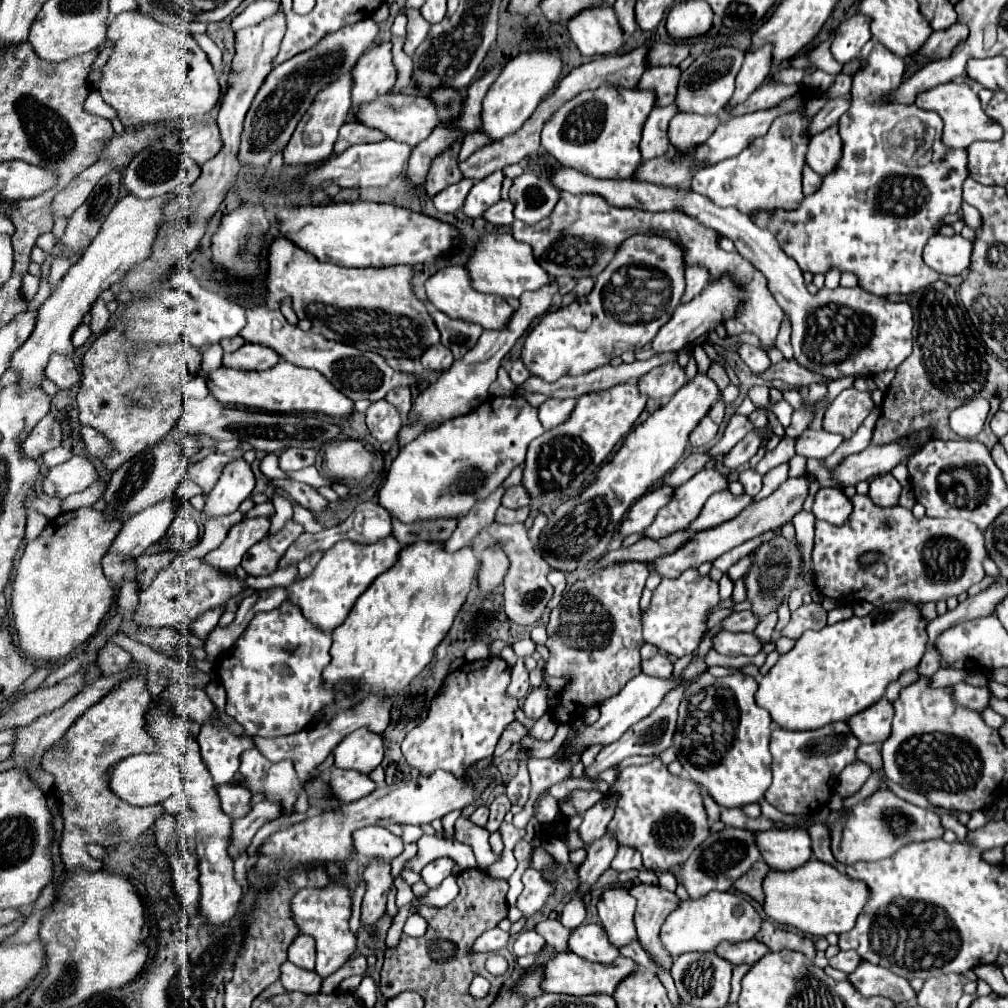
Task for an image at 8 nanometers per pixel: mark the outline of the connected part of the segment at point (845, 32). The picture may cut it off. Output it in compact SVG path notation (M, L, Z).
M855 14L847 22L841 22L841 26L835 30L831 54L841 66L845 66L859 58L861 48L869 40L871 40L871 32L867 26L867 18L859 18L859 14Z

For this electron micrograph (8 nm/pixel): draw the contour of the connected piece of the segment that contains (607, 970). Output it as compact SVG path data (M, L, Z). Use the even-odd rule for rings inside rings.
M557 952L551 960L541 964L543 974L541 974L541 984L539 988L543 992L553 992L553 994L571 994L571 996L587 996L587 994L595 994L595 992L603 992L603 994L613 994L615 986L627 976L631 974L631 970L635 970L635 962L631 962L625 956L619 956L615 962L611 964L593 964L587 962L571 952Z

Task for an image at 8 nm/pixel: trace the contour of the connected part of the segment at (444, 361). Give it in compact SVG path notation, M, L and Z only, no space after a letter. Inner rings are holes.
M435 344L423 352L419 362L429 372L445 372L453 364L453 354L443 344Z

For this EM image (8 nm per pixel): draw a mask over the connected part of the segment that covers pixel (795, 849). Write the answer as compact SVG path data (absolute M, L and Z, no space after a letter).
M759 830L755 832L755 846L763 860L775 870L793 870L811 858L811 840L807 832Z

